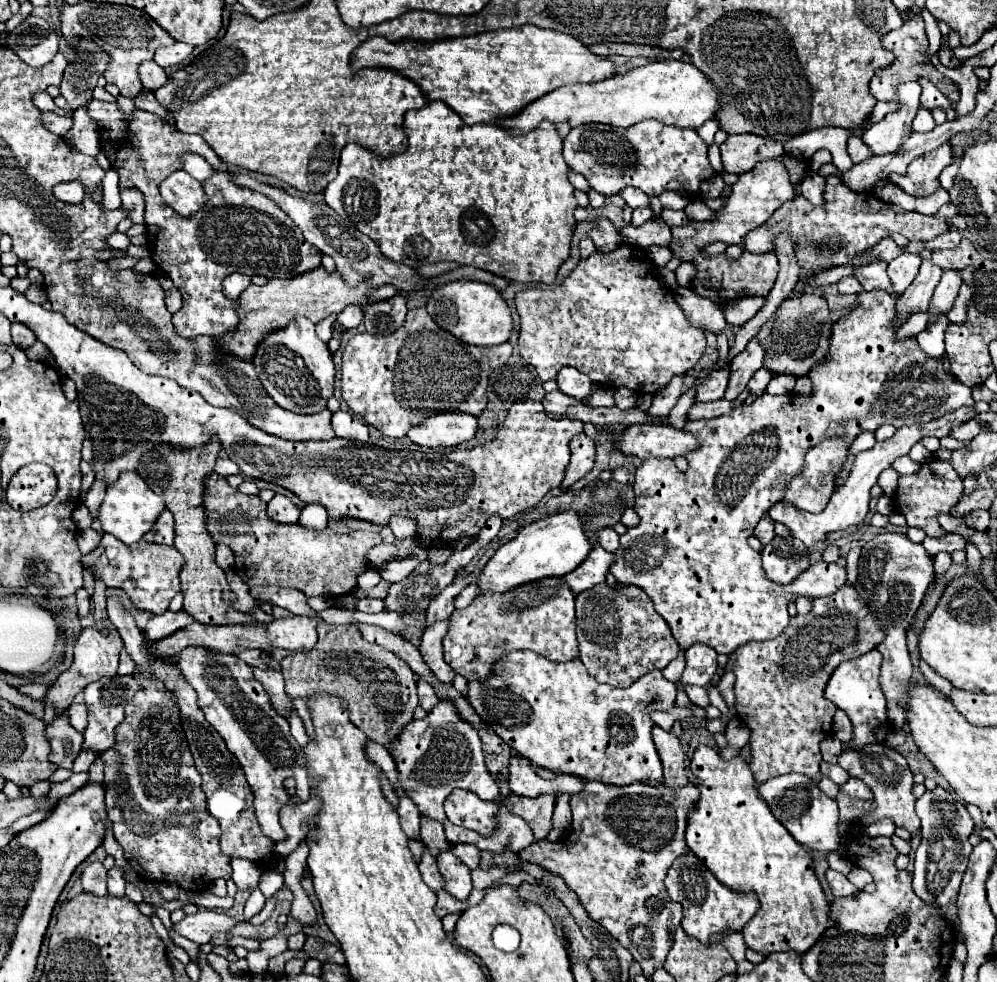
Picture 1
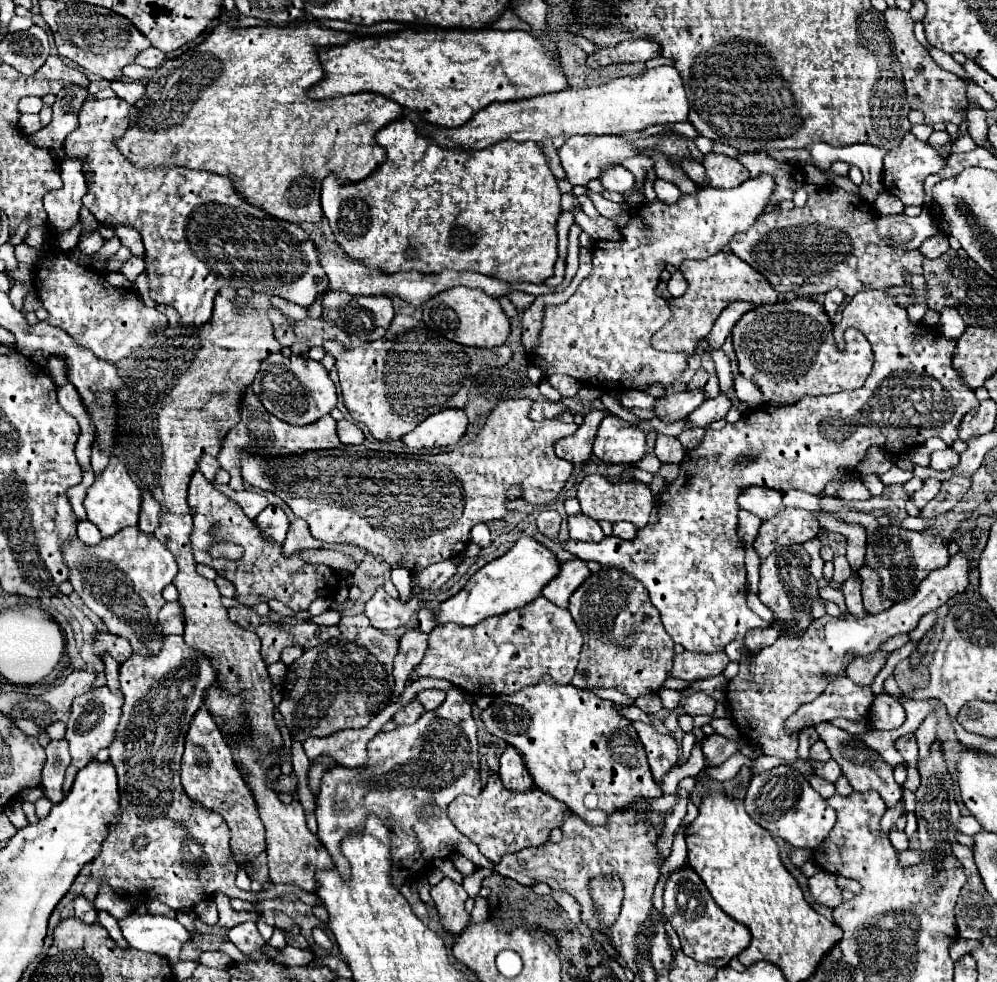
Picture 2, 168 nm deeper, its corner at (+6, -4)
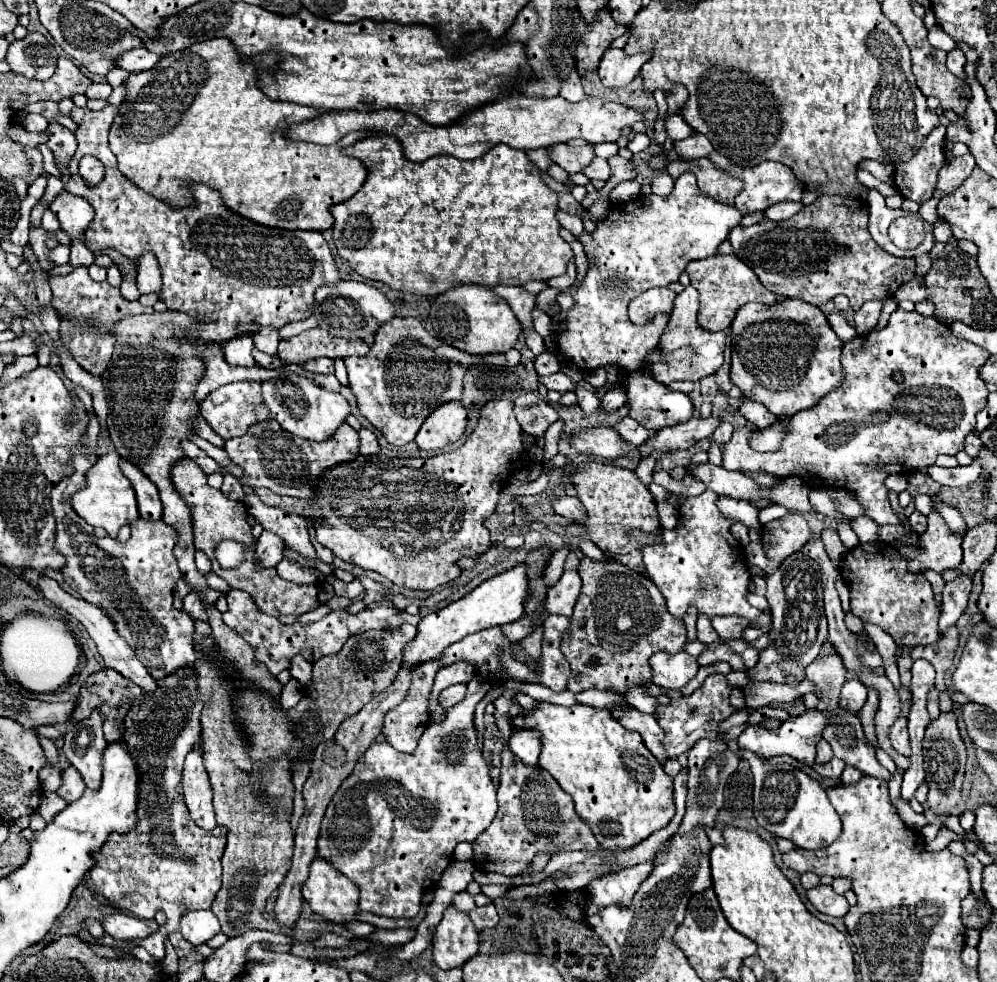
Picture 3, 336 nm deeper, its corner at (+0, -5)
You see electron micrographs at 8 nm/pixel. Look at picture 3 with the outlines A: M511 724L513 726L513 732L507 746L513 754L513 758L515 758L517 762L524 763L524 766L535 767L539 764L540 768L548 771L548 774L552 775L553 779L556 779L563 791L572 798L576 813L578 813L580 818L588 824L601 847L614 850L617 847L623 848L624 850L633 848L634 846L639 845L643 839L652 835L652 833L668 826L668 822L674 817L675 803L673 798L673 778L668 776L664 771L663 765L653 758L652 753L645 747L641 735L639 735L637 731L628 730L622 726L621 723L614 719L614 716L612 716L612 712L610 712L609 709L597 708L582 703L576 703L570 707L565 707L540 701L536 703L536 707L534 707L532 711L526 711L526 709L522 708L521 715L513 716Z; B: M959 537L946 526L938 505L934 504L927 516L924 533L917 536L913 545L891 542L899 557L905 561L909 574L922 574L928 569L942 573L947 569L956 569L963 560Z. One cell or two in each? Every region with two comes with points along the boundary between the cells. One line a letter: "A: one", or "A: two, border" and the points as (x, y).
A: two, border (513, 730), (532, 729), (537, 734), (540, 742), (538, 763)
B: one

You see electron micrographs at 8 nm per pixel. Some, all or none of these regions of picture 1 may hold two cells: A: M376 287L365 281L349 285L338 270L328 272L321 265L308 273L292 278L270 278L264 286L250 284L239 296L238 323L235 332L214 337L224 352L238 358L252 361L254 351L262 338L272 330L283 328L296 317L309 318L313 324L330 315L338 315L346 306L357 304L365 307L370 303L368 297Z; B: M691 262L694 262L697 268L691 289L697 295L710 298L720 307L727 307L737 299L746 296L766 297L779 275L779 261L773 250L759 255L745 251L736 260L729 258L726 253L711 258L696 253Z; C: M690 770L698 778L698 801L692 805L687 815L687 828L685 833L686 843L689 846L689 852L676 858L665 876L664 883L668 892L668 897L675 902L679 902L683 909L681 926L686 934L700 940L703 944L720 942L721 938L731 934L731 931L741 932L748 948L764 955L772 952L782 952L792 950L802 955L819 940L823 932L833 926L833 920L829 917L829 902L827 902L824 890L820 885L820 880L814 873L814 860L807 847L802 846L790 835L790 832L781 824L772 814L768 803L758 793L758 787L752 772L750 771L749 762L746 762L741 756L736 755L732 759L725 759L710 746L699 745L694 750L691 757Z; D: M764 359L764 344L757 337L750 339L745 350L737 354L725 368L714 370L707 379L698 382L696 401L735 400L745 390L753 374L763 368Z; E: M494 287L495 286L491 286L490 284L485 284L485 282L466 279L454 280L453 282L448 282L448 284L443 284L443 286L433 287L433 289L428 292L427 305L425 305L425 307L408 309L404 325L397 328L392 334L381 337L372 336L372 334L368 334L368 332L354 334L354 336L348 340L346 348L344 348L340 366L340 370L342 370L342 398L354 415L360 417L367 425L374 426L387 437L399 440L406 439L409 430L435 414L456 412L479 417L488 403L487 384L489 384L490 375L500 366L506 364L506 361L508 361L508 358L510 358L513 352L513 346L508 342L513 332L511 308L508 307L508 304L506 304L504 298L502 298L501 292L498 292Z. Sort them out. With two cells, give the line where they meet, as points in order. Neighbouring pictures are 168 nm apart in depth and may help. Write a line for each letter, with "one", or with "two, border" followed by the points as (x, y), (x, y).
A: one
B: one
C: two, border (689, 852), (691, 851), (725, 885), (738, 891), (754, 892), (758, 908), (741, 931)
D: two, border (728, 364), (728, 383), (724, 397)
E: two, border (425, 306), (427, 313), (442, 328), (466, 343), (490, 346), (507, 341)

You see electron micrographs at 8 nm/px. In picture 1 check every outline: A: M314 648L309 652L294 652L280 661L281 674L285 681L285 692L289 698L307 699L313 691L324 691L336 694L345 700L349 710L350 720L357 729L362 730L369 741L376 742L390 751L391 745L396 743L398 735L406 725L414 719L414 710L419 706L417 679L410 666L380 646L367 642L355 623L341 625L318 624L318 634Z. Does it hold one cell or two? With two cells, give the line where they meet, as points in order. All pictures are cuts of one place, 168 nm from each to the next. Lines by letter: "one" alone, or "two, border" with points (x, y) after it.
A: one

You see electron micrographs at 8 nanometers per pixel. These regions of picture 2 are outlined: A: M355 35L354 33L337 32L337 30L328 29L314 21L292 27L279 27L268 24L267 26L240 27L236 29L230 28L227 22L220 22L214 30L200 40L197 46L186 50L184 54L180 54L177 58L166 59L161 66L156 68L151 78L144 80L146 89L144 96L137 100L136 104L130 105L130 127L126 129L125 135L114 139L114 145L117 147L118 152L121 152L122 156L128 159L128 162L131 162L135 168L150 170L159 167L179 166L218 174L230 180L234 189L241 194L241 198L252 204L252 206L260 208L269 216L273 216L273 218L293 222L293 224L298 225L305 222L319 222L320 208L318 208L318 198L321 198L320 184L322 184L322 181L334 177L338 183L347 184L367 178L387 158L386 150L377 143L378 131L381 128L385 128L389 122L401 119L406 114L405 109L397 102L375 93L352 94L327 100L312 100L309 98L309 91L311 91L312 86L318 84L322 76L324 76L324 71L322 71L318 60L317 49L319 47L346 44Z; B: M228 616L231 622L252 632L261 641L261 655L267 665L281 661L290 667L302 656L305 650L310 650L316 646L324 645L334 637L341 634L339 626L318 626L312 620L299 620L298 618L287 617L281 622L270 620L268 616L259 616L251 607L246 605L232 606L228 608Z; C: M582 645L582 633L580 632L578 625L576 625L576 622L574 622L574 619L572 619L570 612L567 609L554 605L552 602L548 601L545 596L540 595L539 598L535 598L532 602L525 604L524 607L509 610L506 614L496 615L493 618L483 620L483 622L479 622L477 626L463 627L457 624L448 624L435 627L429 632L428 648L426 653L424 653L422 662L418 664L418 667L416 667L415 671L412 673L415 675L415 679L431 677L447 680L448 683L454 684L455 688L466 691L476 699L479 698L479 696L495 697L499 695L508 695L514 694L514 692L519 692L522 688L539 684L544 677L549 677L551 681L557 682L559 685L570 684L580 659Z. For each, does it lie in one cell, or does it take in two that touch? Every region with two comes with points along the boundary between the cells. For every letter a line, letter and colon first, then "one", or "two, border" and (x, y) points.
A: one
B: two, border (304, 650), (297, 644), (287, 646), (280, 654), (281, 660)
C: one

